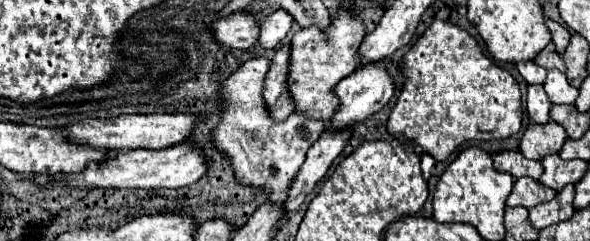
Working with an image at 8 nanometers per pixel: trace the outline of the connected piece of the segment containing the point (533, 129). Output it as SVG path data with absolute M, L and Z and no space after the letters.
M549 121L545 125L531 123L521 137L519 151L527 159L539 161L549 153L557 153L561 149L561 145L565 143L565 139L567 139L565 129L555 121Z

